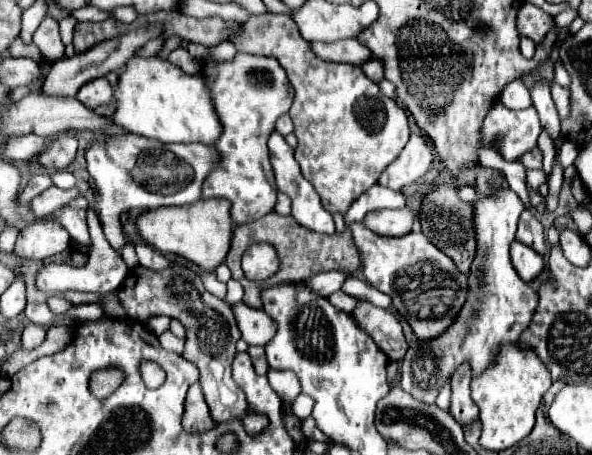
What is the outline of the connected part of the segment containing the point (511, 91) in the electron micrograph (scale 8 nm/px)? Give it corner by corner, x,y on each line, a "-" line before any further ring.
520,79
510,81
510,83
502,89
500,101
502,101
508,109
524,109
524,107
530,107
530,105
532,105
528,87
526,87

